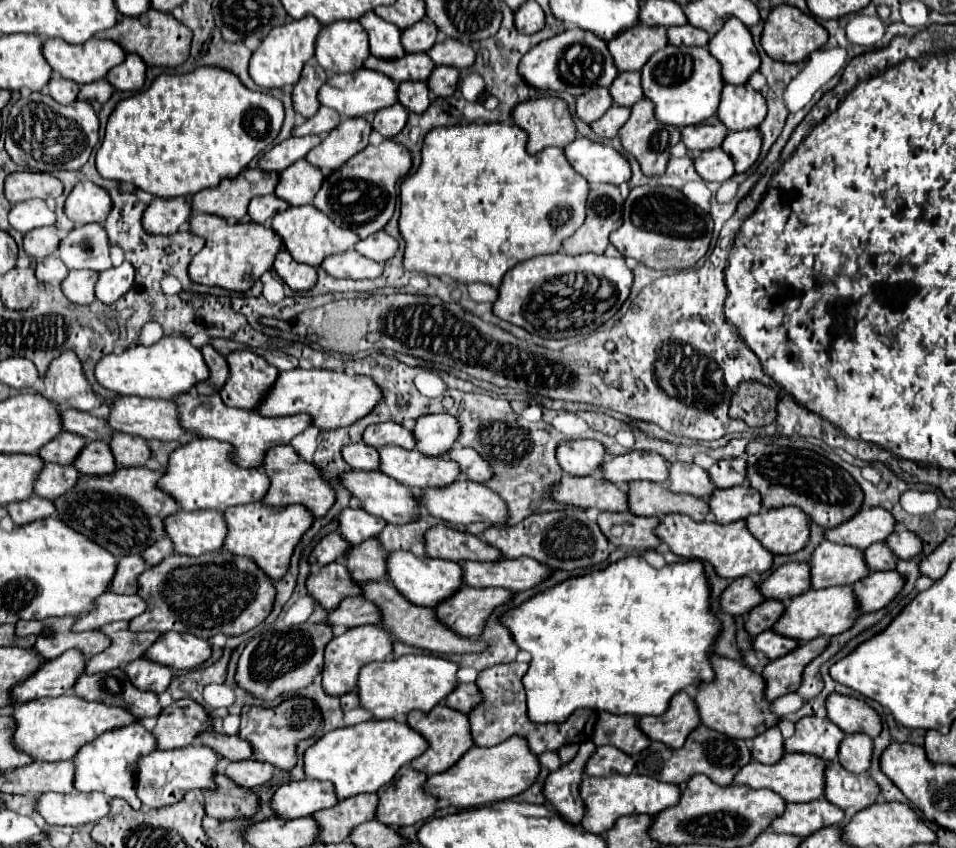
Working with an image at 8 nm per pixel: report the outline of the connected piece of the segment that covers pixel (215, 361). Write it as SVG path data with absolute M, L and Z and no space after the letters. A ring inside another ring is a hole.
M202 346L200 352L202 352L202 356L204 356L204 362L208 364L210 376L208 376L208 380L198 382L198 384L196 384L196 390L198 390L198 394L218 392L218 390L222 388L222 384L226 382L226 378L228 378L226 358L220 356L212 346Z

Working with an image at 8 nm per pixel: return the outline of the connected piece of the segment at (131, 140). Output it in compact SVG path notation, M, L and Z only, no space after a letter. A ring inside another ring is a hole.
M202 68L182 76L162 74L144 92L118 102L110 114L104 142L96 152L96 168L102 178L128 182L158 198L194 196L216 186L224 178L236 178L252 158L274 146L284 122L284 106L278 98L248 90L238 76L226 70Z

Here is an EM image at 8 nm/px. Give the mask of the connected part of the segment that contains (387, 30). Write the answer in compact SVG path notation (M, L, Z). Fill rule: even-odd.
M374 12L366 14L366 18L362 18L360 24L370 36L370 54L372 56L392 60L392 58L402 58L406 54L400 42L402 32L398 26L382 20Z

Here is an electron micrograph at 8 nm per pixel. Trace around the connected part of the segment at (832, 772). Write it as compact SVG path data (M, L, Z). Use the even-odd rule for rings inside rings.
M838 762L826 764L826 800L842 810L858 812L876 802L880 788L868 774L854 774Z

